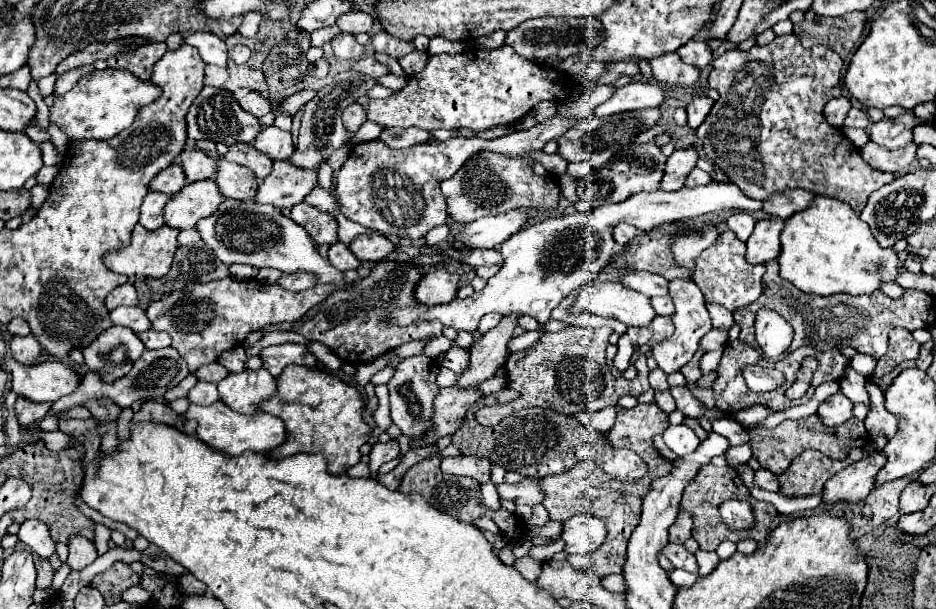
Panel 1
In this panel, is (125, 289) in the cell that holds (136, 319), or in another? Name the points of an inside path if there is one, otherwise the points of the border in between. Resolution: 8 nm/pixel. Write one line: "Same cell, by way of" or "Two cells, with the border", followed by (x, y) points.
Two cells, with the border (110, 311), (115, 310), (120, 306), (134, 307), (139, 305)

